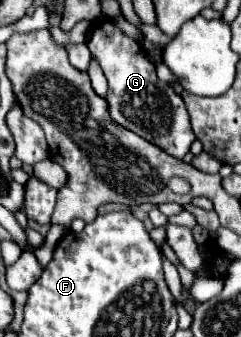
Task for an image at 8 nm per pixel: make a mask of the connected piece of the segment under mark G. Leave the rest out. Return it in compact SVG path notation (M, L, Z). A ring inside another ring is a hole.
M100 18L92 26L92 34L86 40L92 56L98 60L106 80L108 80L108 110L116 124L132 130L134 134L150 140L152 144L164 148L176 158L184 158L190 144L196 140L190 128L190 116L180 94L172 86L160 82L156 76L156 66L150 62L148 52L130 36L126 36L110 18Z

